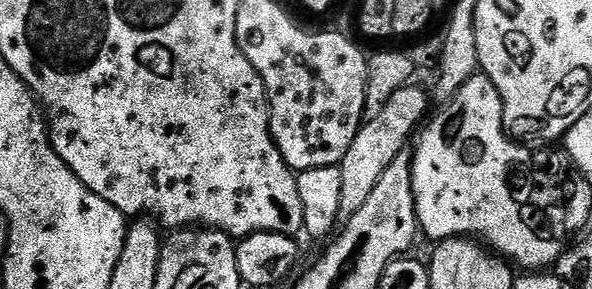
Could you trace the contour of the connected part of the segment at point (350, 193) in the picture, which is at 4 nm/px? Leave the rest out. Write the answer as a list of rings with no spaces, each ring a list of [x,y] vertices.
[[[410,83],[399,91],[395,91],[395,95],[391,95],[391,100],[383,106],[383,111],[379,111],[379,115],[375,119],[362,124],[361,130],[351,142],[351,147],[347,147],[347,155],[343,155],[339,166],[343,175],[343,195],[339,195],[342,218],[347,219],[351,215],[355,215],[355,211],[359,211],[359,207],[363,207],[363,203],[367,203],[371,191],[375,191],[375,183],[379,183],[383,171],[387,171],[387,167],[391,167],[395,155],[406,152],[411,138],[418,132],[422,122],[426,120],[427,114],[430,112],[428,109],[428,95],[417,86],[417,83]]]

